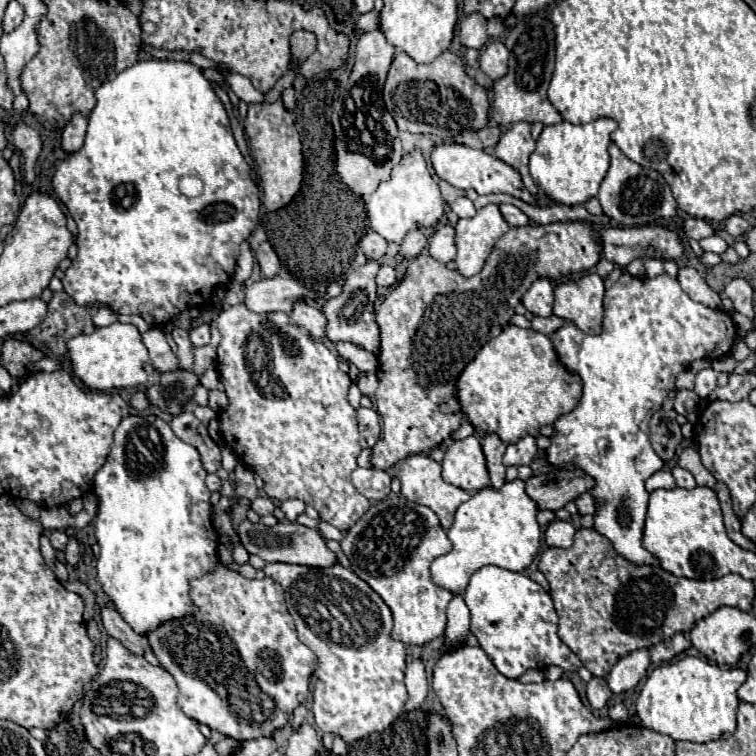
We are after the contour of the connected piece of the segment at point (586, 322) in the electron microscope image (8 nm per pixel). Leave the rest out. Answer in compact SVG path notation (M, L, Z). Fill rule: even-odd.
M589 273L579 281L567 281L555 287L553 313L565 321L575 323L589 335L601 333L603 323L603 279Z

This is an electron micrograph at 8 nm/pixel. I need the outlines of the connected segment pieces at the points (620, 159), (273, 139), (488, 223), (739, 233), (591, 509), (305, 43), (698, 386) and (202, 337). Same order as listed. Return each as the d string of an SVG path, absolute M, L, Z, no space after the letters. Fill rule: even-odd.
M615 143L609 145L609 155L611 155L611 167L609 167L607 177L603 179L599 195L597 195L597 199L603 207L603 213L607 217L615 219L617 223L621 223L625 227L639 227L639 225L655 223L659 219L675 217L677 203L671 195L669 185L657 171L651 171L651 169L645 169L645 167L633 163L631 159L627 159L621 153L621 149Z
M259 103L249 105L245 119L245 133L249 137L249 151L257 163L261 185L263 185L263 205L267 211L277 211L293 201L293 195L301 189L303 183L303 151L301 139L295 129L293 113L285 111L283 103Z
M487 205L479 209L473 219L459 219L455 231L457 271L465 277L473 277L483 269L493 245L509 231L509 225L497 205Z
M731 215L727 219L727 223L725 223L725 231L731 237L743 237L749 231L749 225L747 225L747 221L741 215Z
M583 493L583 495L579 495L579 497L575 499L575 505L577 505L577 511L579 511L581 517L583 517L583 515L591 515L591 513L595 513L595 503L593 503L591 493Z
M295 31L291 35L291 49L297 61L307 59L317 49L317 37L311 31Z
M703 369L695 377L695 393L699 397L707 397L717 387L717 371L715 369Z
M203 323L199 327L193 327L191 329L191 341L193 341L193 345L209 345L209 341L211 341L209 325Z

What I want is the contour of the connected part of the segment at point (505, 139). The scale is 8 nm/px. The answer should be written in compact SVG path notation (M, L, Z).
M515 123L511 125L499 139L497 147L495 147L495 157L505 161L507 165L515 167L525 183L525 187L531 191L531 195L539 195L539 189L537 185L533 183L529 171L527 171L527 161L529 161L529 155L535 151L535 141L531 139L531 133L529 133L531 125L529 123Z

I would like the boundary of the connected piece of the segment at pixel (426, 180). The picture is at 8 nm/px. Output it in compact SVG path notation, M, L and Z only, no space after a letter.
M415 149L403 155L401 163L391 171L391 181L379 185L379 189L367 199L365 209L369 217L369 227L375 233L379 233L389 243L401 243L413 227L421 229L437 225L437 221L445 213L445 201L441 199L439 187L427 171L425 159Z

